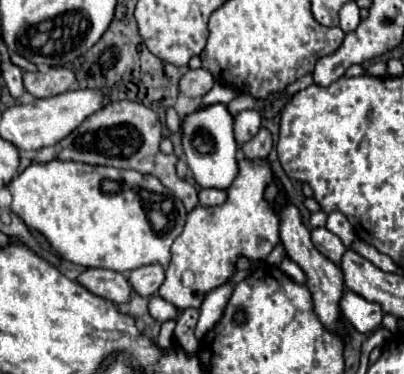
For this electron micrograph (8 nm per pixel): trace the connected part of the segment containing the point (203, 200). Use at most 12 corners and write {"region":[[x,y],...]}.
{"region":[[200,189],[198,203],[202,207],[222,205],[226,191]]}

